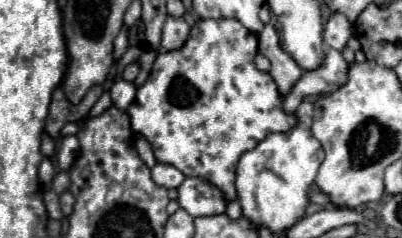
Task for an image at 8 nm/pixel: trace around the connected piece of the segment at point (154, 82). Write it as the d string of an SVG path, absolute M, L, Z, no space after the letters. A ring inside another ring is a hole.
M229 18L199 20L181 50L159 52L147 82L137 90L129 114L133 130L149 140L157 162L171 164L185 176L209 178L211 184L223 190L227 200L237 200L235 168L241 154L255 148L267 134L287 132L295 126L295 114L285 114L281 108L283 100L273 78L255 68L257 35L237 22Z

